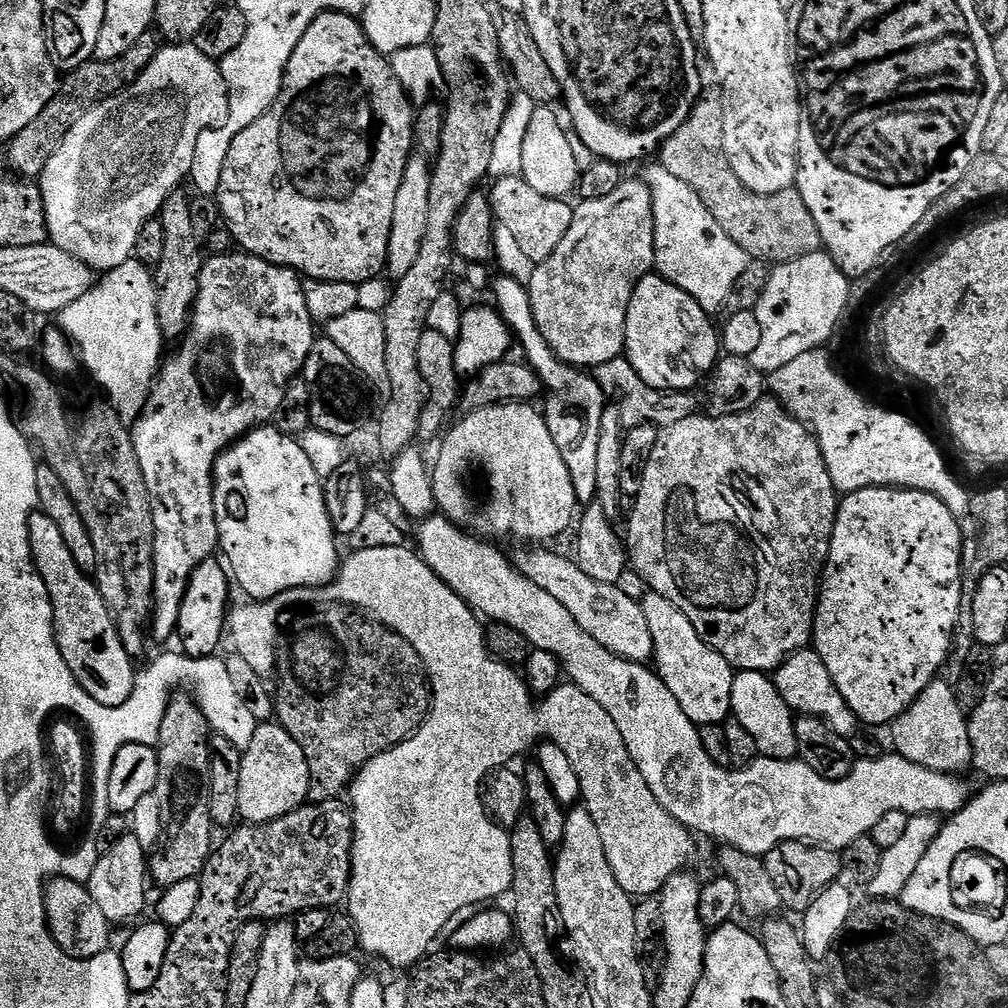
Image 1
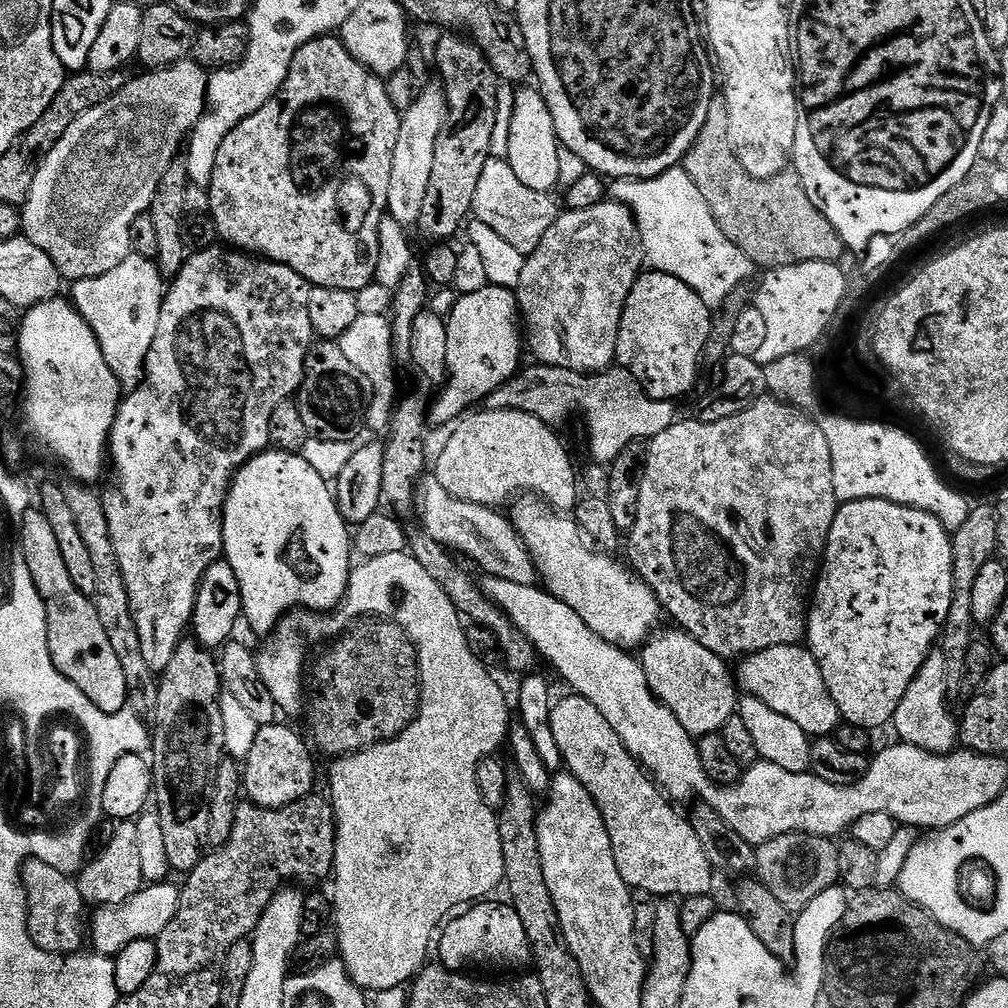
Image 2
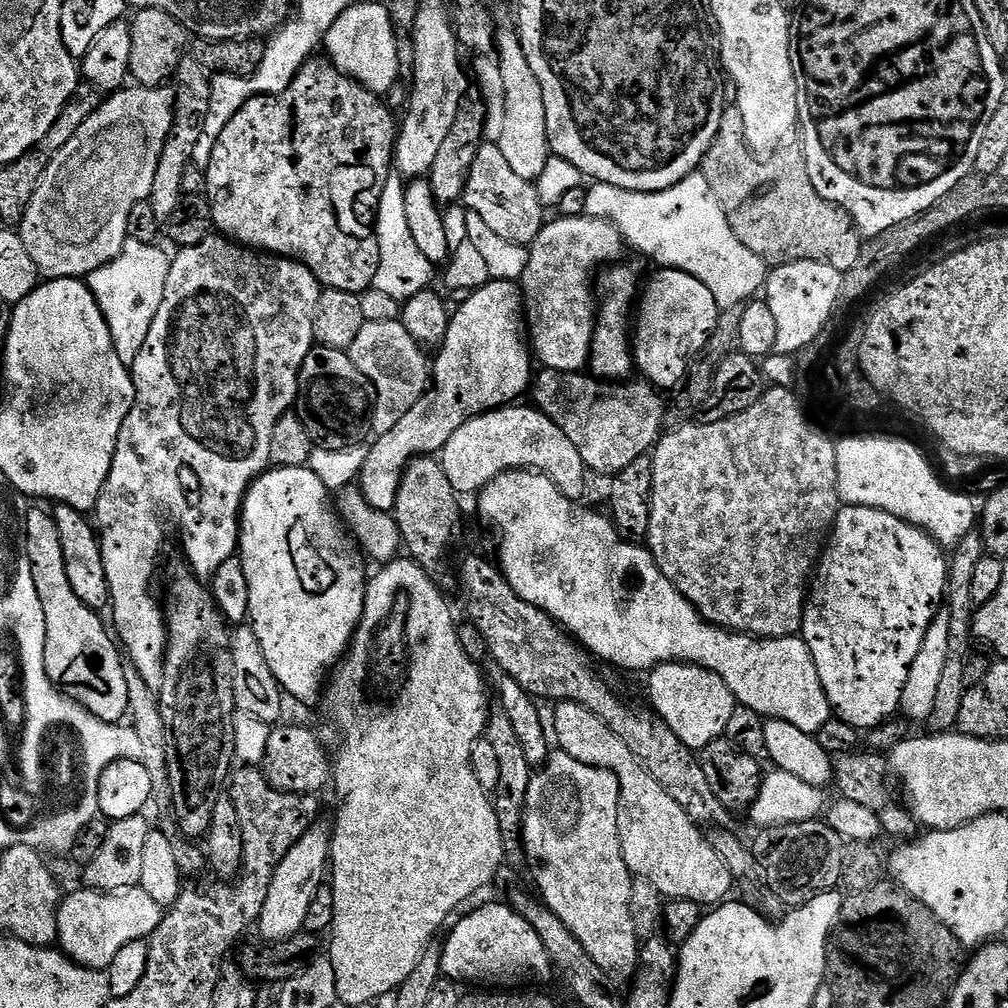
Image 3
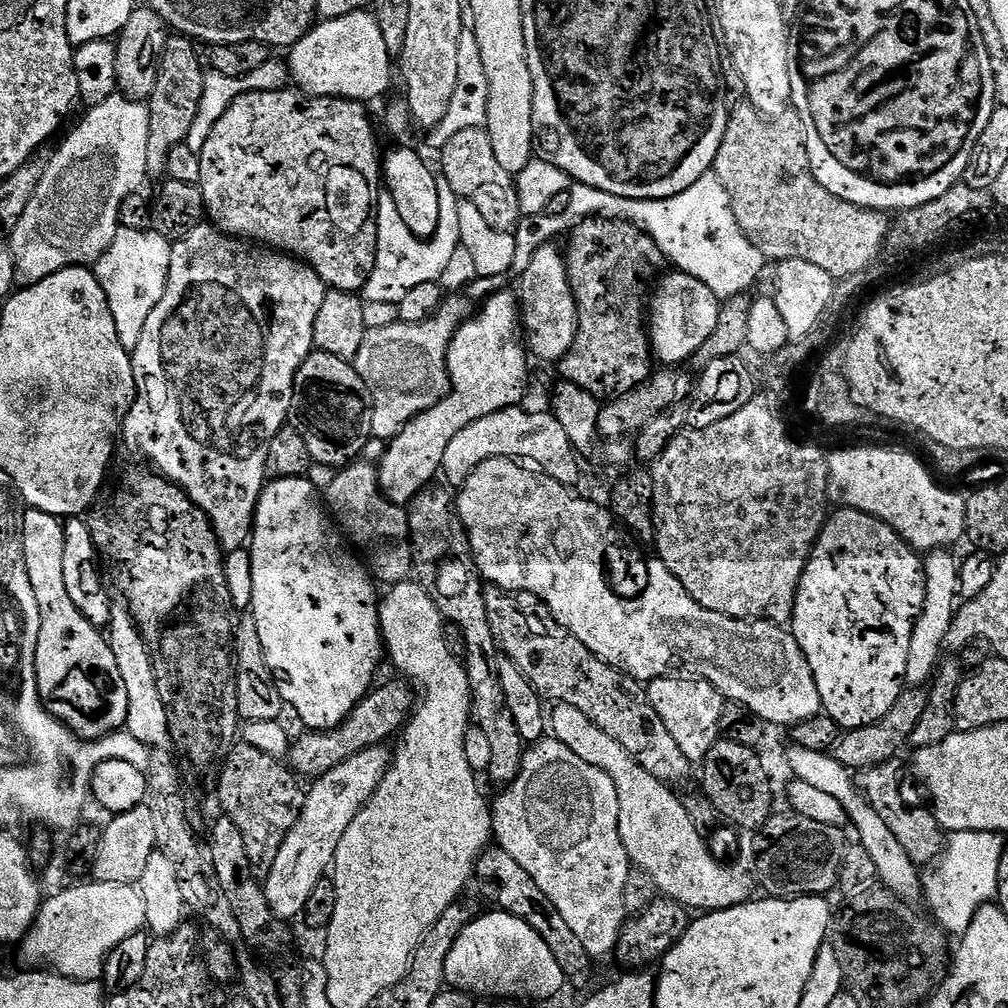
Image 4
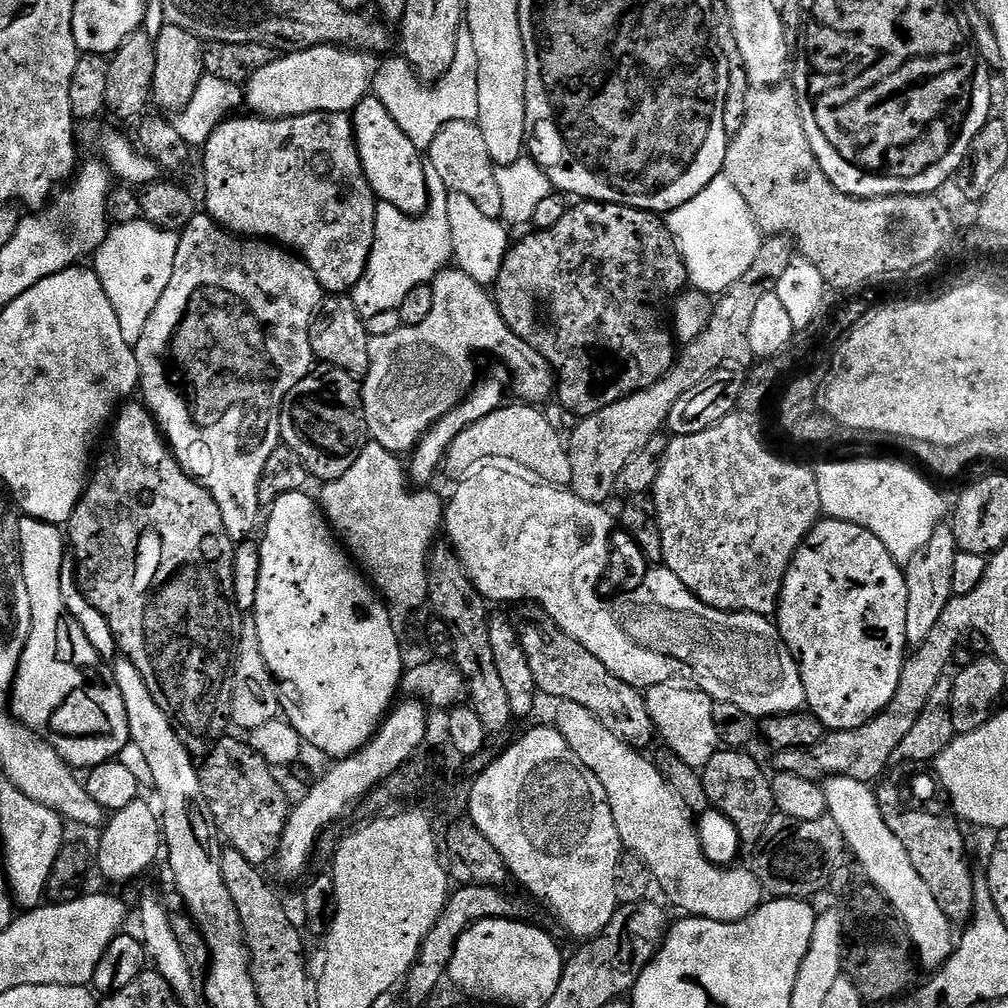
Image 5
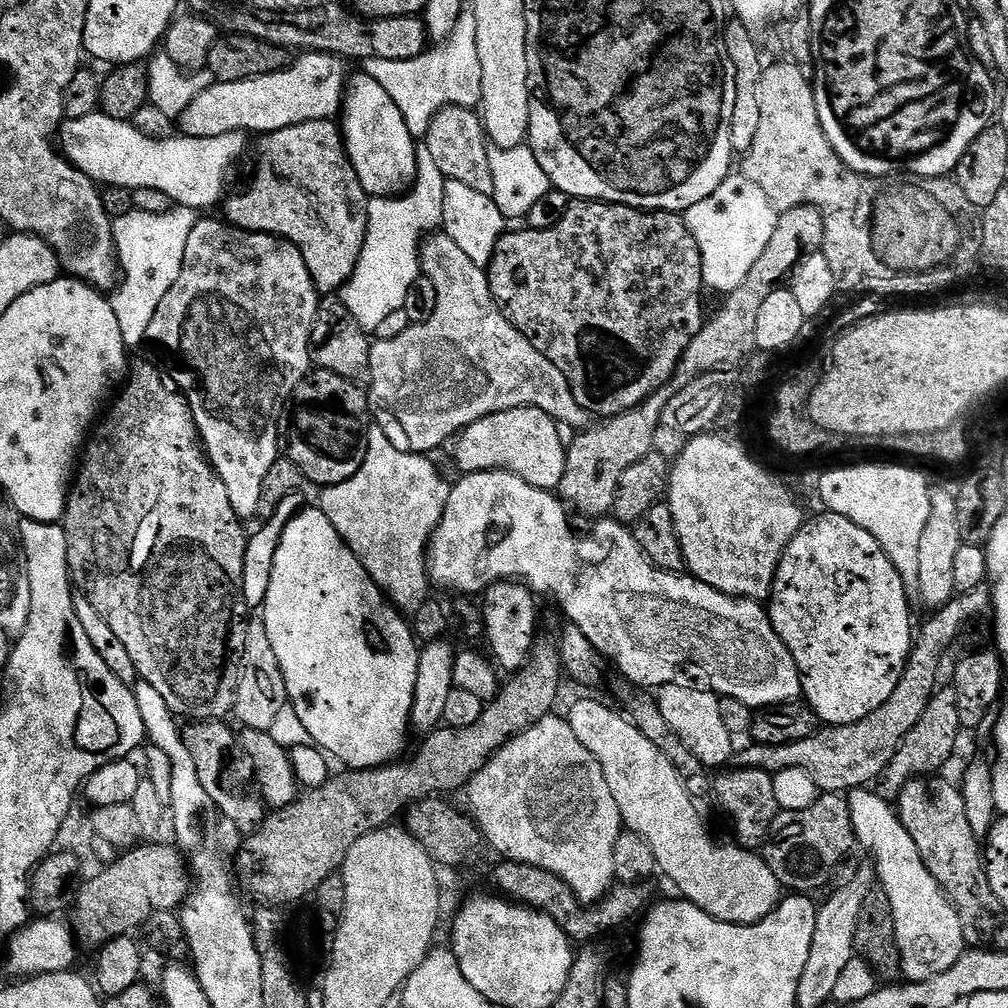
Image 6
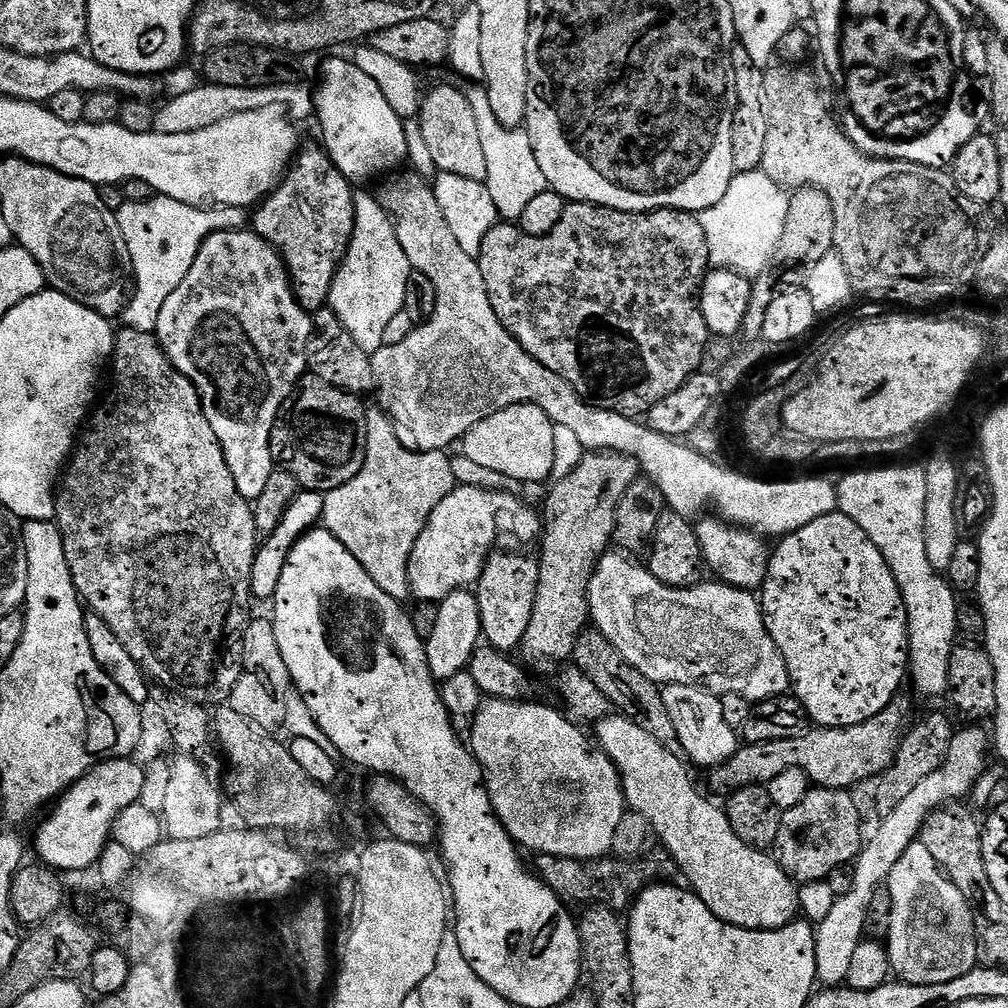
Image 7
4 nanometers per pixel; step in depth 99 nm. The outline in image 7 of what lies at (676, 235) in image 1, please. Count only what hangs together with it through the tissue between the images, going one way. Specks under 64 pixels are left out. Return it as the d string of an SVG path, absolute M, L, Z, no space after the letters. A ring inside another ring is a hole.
M762 170L743 173L742 180L744 184L733 182L730 190L726 190L726 198L722 198L718 206L699 213L699 217L702 230L706 230L706 242L710 250L709 265L713 269L730 268L733 272L755 278L772 264L772 255L778 250L782 230L786 230L789 193L781 185L775 184Z

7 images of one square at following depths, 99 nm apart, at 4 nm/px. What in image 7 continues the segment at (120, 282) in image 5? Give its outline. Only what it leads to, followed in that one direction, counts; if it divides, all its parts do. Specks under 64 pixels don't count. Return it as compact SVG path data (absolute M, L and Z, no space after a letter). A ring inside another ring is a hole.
M159 194L153 195L151 200L144 202L124 203L116 212L116 217L118 226L122 226L122 238L126 238L126 246L130 250L134 277L134 291L128 301L128 307L122 313L122 320L127 327L150 333L155 333L158 314L162 314L162 306L166 306L166 298L170 298L170 294L174 294L174 290L182 286L182 278L190 274L190 266L194 266L194 258L198 258L198 250L204 239L215 232L225 232L231 228L243 229L250 220L249 213L243 208L220 206L215 210L205 210Z

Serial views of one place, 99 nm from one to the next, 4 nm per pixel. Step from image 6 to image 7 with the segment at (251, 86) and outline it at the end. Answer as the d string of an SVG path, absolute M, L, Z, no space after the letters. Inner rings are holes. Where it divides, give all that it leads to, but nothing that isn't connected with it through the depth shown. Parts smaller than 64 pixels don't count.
M200 82L186 94L178 94L165 101L164 105L159 105L156 113L155 131L162 134L190 134L194 130L206 130L206 126L214 126L214 122L222 122L222 118L263 108L283 108L296 122L301 122L300 120L306 119L307 116L311 117L316 110L313 89L308 89L303 82L280 84L277 88L239 88Z

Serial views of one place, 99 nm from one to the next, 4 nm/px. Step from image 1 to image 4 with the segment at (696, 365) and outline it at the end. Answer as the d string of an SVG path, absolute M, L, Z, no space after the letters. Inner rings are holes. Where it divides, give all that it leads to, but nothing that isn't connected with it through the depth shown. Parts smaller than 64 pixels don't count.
M670 272L655 285L650 300L650 343L655 359L661 365L684 366L687 360L689 363L695 357L706 338L714 334L722 300L714 294L714 290L710 290L710 286L706 286L706 282L698 282L698 278L688 272Z

